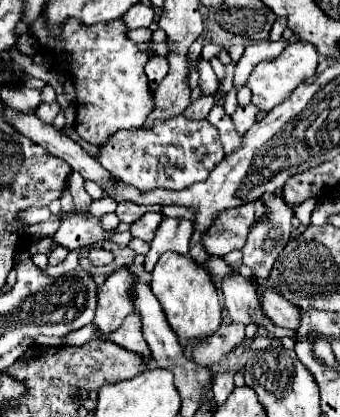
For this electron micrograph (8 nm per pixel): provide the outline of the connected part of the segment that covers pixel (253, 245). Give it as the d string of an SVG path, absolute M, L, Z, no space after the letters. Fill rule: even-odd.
M273 193L263 195L261 201L267 203L271 215L267 215L267 223L257 223L251 229L251 235L245 247L241 249L241 261L253 271L255 279L265 281L269 279L269 273L273 269L275 259L279 257L279 251L283 251L283 247L289 241L293 211L285 203L279 203L279 199L275 199Z

